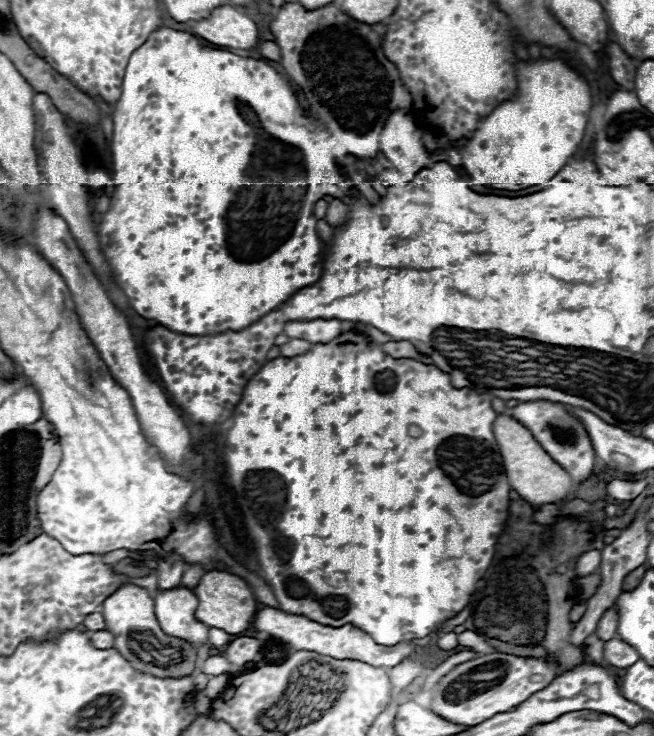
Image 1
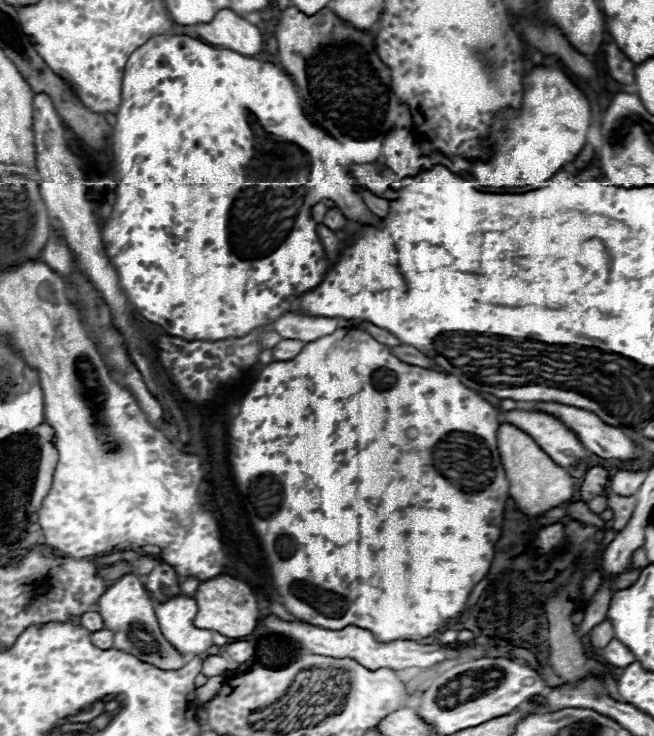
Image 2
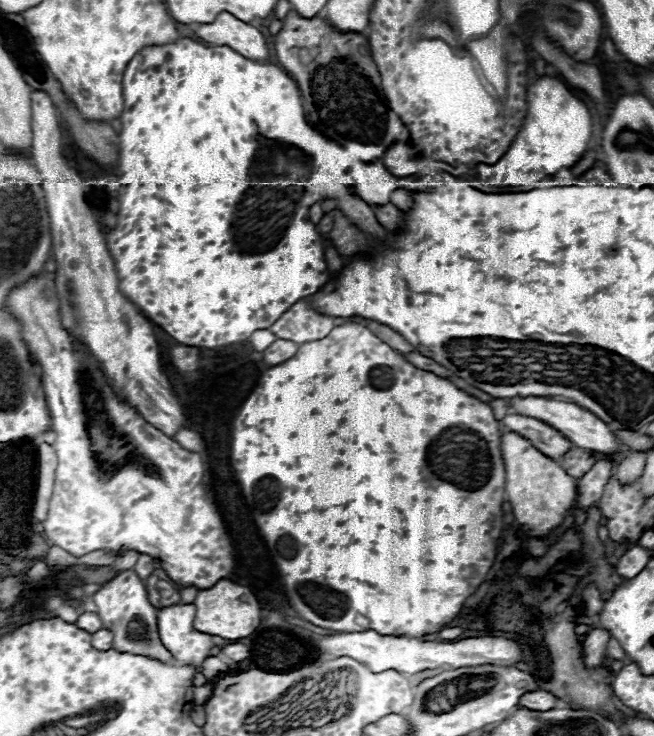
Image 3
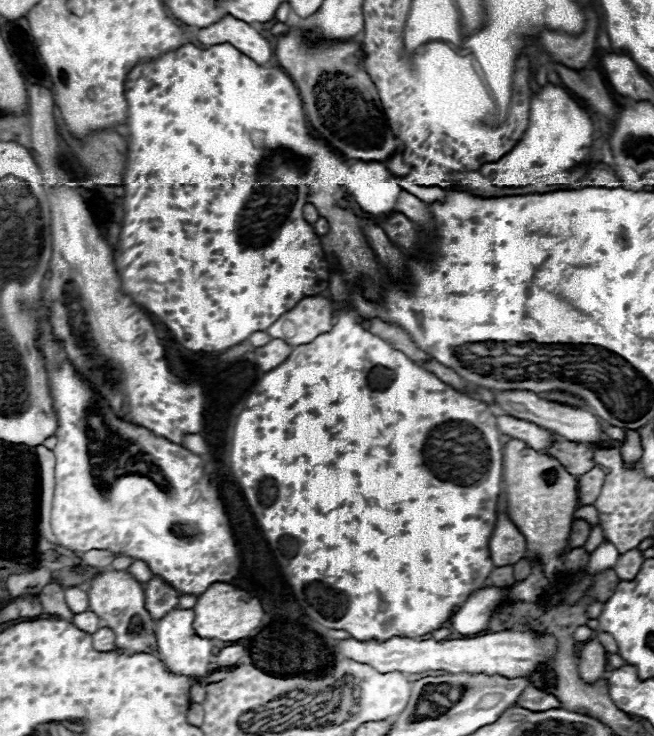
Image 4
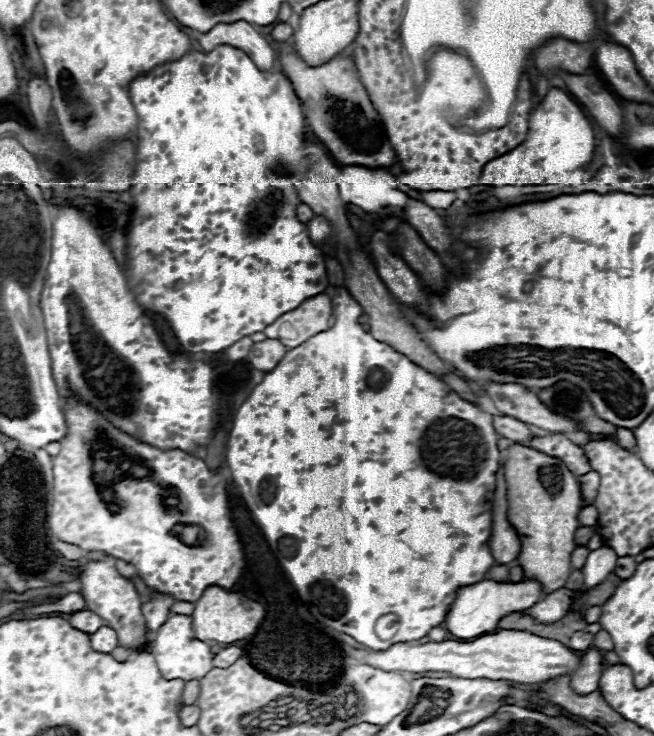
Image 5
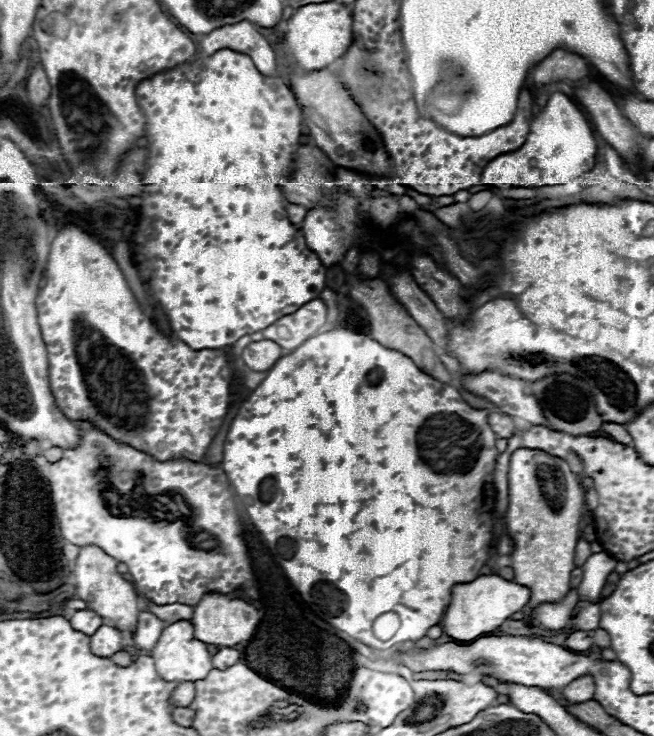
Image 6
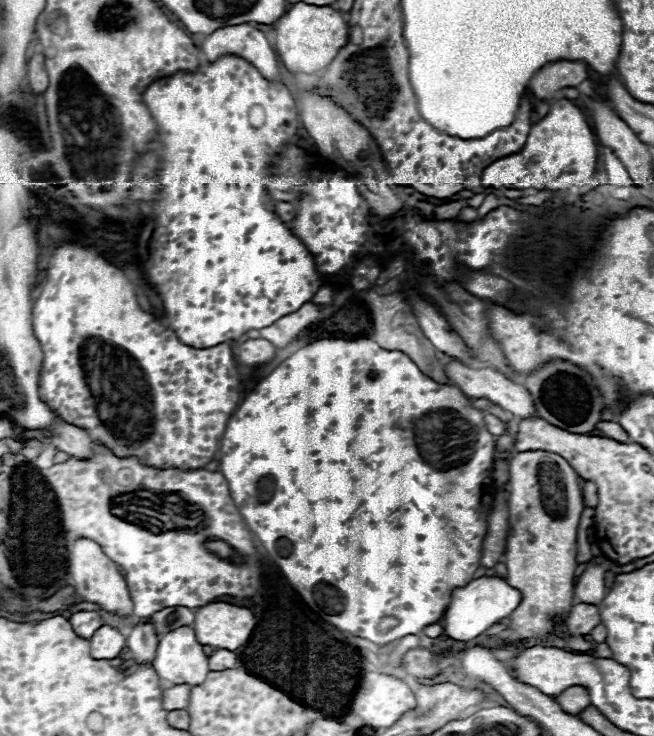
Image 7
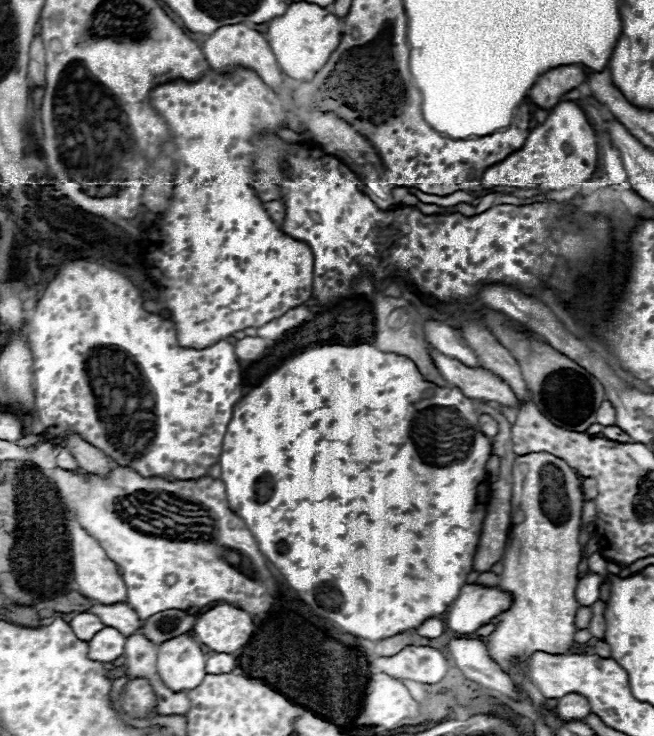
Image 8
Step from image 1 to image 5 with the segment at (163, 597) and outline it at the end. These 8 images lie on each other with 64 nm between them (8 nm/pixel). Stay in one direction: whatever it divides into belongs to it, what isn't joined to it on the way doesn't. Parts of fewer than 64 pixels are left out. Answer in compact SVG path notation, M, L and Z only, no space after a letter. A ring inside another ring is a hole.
M172 614L160 630L156 630L154 640L152 640L152 654L156 658L156 664L162 672L164 678L182 678L182 680L200 680L204 678L214 666L212 658L214 654L210 652L210 644L198 640L192 630L192 616L186 614Z

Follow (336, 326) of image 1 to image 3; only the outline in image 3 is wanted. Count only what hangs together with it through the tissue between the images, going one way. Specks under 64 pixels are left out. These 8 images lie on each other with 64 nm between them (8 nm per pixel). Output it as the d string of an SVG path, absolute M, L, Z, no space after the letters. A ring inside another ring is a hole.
M306 300L296 302L290 310L286 310L270 330L284 340L292 340L296 344L314 342L324 338L334 328L334 318L316 312Z

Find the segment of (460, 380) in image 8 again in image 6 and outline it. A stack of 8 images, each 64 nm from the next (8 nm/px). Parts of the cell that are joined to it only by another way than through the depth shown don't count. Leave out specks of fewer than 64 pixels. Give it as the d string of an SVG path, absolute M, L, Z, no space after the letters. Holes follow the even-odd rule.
M482 372L476 376L466 376L462 386L476 396L488 398L500 408L502 414L510 414L512 418L534 426L550 426L536 398L524 390L522 380L500 376L496 372Z

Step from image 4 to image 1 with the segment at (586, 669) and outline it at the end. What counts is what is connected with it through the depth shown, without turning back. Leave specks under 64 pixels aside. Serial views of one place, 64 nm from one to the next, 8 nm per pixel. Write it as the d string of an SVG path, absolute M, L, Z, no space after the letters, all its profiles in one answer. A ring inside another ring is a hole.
M612 604L612 606L602 614L596 632L598 632L598 636L600 636L602 640L610 640L610 638L616 636L616 628L618 628L618 608L616 608L616 604Z

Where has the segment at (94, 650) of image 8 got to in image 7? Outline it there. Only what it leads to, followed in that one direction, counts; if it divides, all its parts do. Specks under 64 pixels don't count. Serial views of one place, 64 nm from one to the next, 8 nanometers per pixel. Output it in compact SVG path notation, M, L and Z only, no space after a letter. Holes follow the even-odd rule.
M102 626L90 638L90 654L92 658L98 660L112 660L122 652L122 648L124 648L124 636L110 626Z

